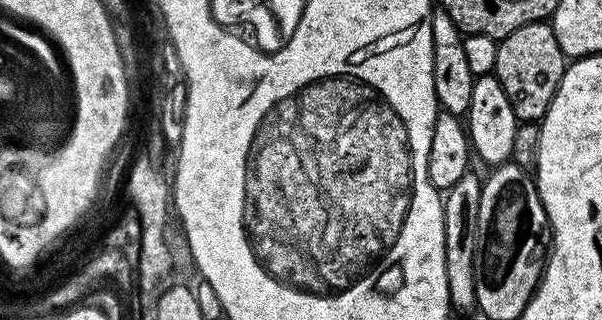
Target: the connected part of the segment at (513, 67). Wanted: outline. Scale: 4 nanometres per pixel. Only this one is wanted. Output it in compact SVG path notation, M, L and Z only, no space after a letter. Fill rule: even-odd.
M547 20L526 23L518 31L499 41L494 76L502 83L506 99L510 99L510 107L514 107L517 122L543 121L558 91L558 83L562 83L565 68L564 52L562 47L558 47L558 39Z

